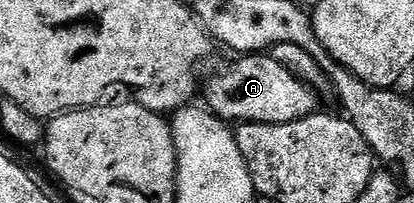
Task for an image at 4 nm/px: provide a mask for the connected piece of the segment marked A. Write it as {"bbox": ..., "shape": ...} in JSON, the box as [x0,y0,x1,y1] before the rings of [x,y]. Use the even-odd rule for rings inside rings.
{"bbox":[202,53,318,125],"shape":[[[257,53],[255,55],[241,54],[233,58],[229,67],[224,67],[208,84],[203,84],[202,99],[207,110],[232,125],[241,123],[293,123],[295,119],[305,119],[317,110],[318,96],[308,84],[303,83],[298,76],[288,67],[278,65],[278,61],[272,59],[271,54]]]}

